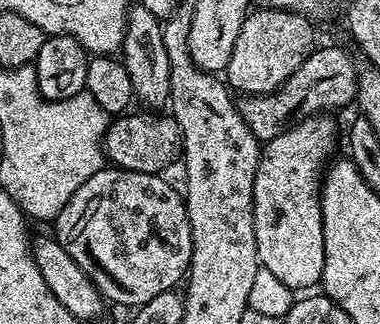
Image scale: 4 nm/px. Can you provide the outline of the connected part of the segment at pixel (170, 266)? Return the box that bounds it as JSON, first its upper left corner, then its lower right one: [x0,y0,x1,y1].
[53,167,192,307]

